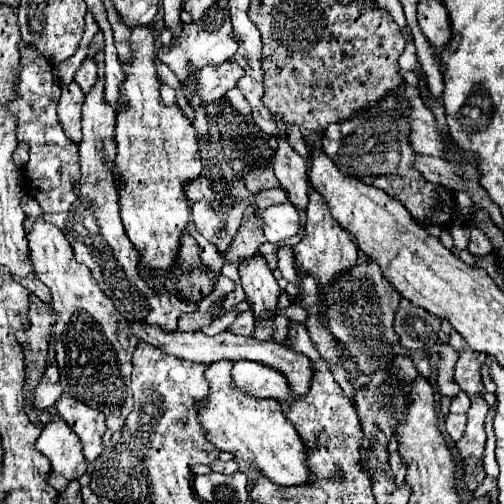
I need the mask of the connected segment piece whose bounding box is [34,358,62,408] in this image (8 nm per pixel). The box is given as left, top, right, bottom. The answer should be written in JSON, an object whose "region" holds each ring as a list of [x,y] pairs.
{"region":[[[56,358],[52,360],[52,364],[46,366],[44,380],[40,382],[40,388],[36,388],[34,394],[36,394],[36,404],[40,404],[40,408],[52,408],[54,402],[60,398],[62,388],[60,388],[60,372]]]}

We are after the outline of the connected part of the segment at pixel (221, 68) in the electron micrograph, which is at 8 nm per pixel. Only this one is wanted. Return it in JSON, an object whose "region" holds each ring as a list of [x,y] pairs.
{"region":[[[228,60],[224,64],[206,66],[206,68],[198,70],[198,74],[196,74],[198,92],[190,104],[214,102],[216,98],[222,98],[230,88],[236,86],[236,82],[242,76],[244,76],[244,68],[238,66],[236,60]]]}

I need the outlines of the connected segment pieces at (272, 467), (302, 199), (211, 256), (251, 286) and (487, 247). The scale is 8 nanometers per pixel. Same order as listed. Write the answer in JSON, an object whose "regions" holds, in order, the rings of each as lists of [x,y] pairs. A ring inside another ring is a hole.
{"regions":[[[[220,360],[208,364],[204,370],[210,392],[204,400],[200,400],[198,416],[206,432],[206,440],[218,450],[232,452],[238,460],[254,462],[258,470],[276,484],[294,486],[310,482],[312,474],[308,472],[304,444],[294,426],[284,418],[280,404],[276,400],[260,400],[244,394],[244,390],[240,390],[232,380],[232,366],[232,360]]],[[[278,138],[278,150],[274,154],[274,172],[280,180],[280,186],[288,192],[290,202],[298,208],[308,204],[308,180],[306,180],[308,162],[290,146],[286,138]]],[[[192,222],[188,224],[188,234],[192,234],[192,236],[198,240],[200,249],[199,255],[204,265],[211,269],[218,278],[221,275],[221,269],[225,264],[225,259],[221,256],[218,248],[211,242],[208,242],[207,239],[202,238],[202,236],[196,232],[196,226],[194,226]]],[[[256,252],[250,258],[244,258],[238,264],[240,272],[240,284],[246,292],[248,302],[252,302],[254,316],[256,318],[272,318],[272,310],[276,308],[278,296],[280,296],[280,286],[268,268],[266,258]]],[[[474,224],[470,226],[470,244],[468,244],[468,250],[474,256],[484,256],[484,254],[492,252],[492,244],[490,244],[488,236],[478,226],[474,226]]]]}

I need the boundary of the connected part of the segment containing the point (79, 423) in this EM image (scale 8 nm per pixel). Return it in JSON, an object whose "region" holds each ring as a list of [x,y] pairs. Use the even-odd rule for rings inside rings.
{"region":[[[62,396],[56,402],[58,416],[78,434],[84,456],[88,462],[96,460],[102,452],[102,434],[104,434],[104,414],[100,410],[94,410],[70,396]]]}

